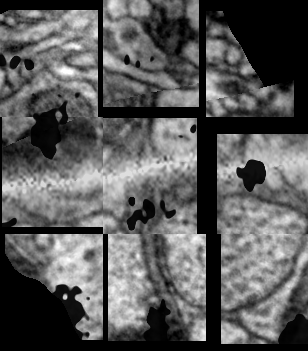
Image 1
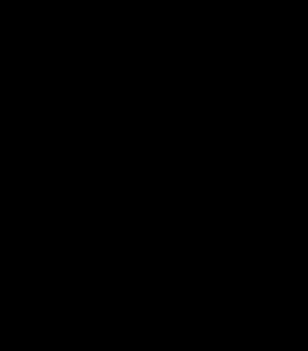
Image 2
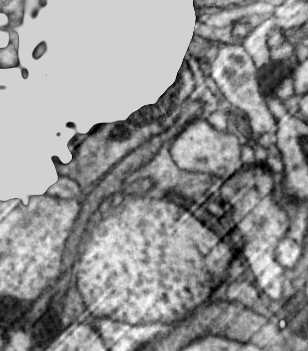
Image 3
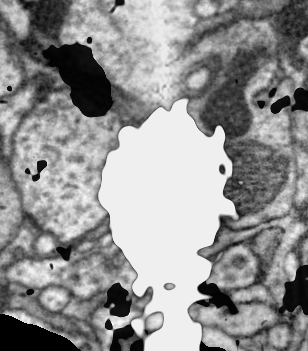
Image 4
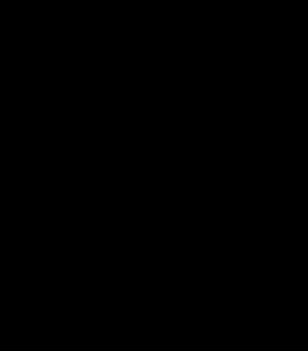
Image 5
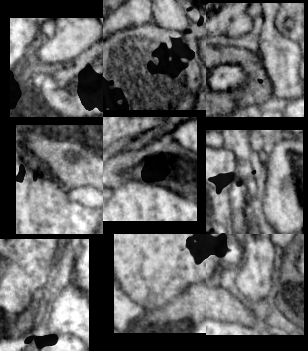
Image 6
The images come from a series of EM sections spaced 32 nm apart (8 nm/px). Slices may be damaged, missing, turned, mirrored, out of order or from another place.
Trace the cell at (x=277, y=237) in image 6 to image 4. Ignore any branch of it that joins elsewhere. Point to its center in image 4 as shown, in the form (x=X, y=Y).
(x=52, y=298)

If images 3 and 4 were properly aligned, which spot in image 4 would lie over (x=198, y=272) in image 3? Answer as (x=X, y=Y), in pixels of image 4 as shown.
(x=52, y=206)

